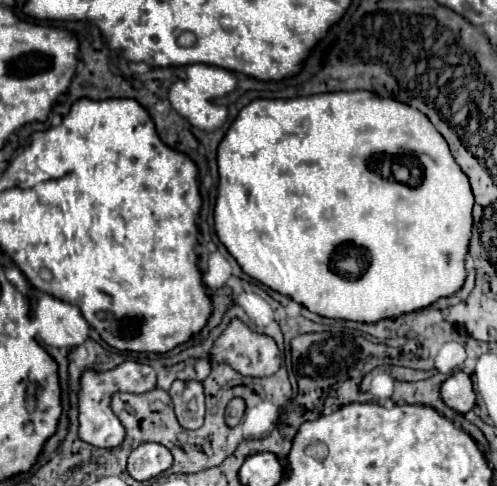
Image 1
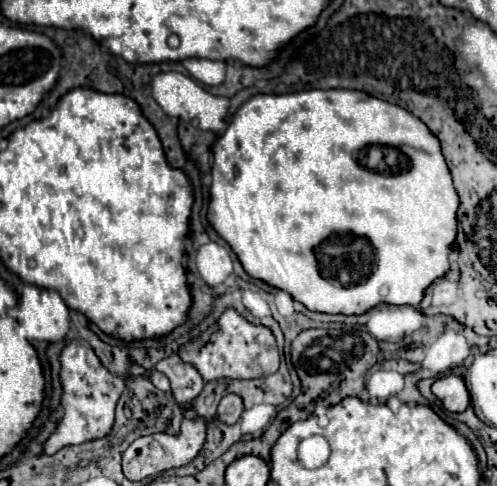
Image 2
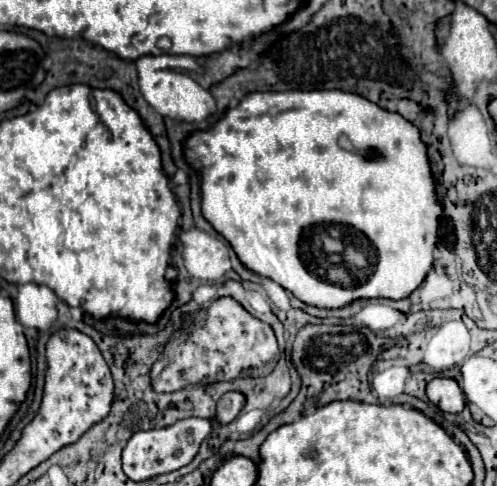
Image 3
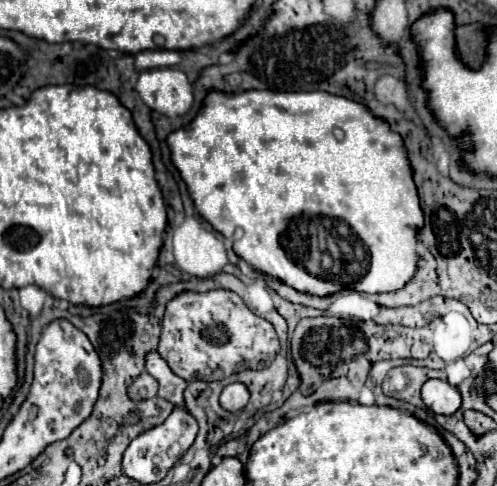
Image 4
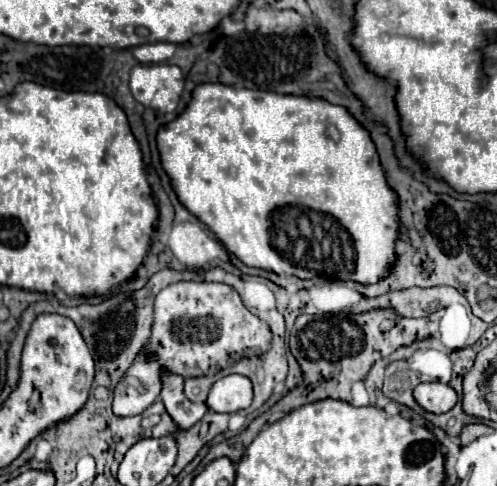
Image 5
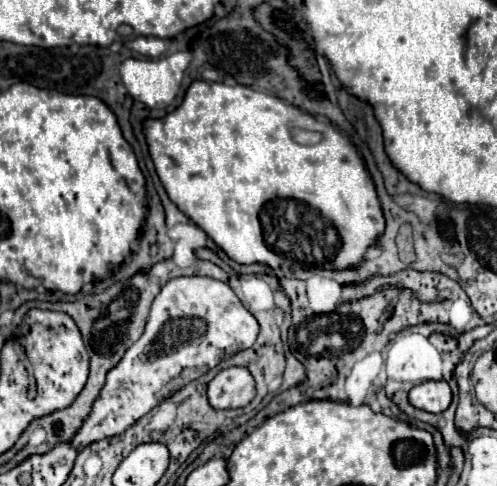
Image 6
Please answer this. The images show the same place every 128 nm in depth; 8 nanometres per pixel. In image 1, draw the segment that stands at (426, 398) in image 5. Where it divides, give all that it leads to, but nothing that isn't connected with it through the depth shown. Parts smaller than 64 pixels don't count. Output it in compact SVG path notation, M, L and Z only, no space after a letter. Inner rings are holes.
M462 370L454 372L454 374L444 382L442 388L440 388L440 392L442 392L444 404L446 404L448 408L456 410L456 412L466 414L466 412L470 412L470 410L474 408L474 404L476 404L476 392L474 392L474 388L472 388L472 378L470 378L466 372L462 372Z

